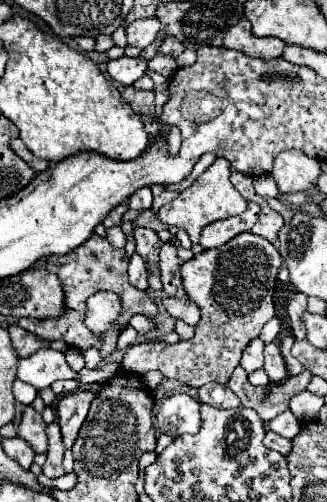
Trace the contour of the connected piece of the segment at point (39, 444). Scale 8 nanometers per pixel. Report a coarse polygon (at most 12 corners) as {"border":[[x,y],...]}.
{"border":[[23,405],[17,435],[31,443],[35,453],[47,451],[41,413]]}

